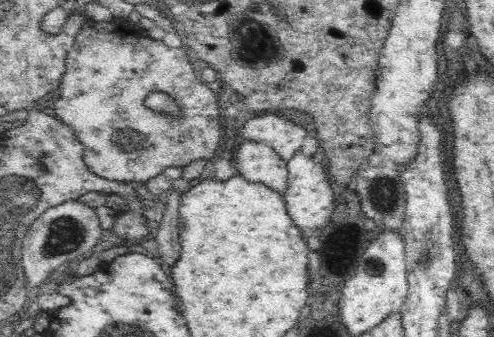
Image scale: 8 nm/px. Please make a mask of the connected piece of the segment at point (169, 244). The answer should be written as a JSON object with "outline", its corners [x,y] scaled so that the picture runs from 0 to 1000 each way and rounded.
{"outline":[[[346,564],[336,591],[336,623],[328,653],[310,677],[308,703],[318,718],[318,748],[330,783],[342,783],[342,789],[350,789],[362,772],[362,694],[358,694],[354,617],[360,617],[368,567]]]}

